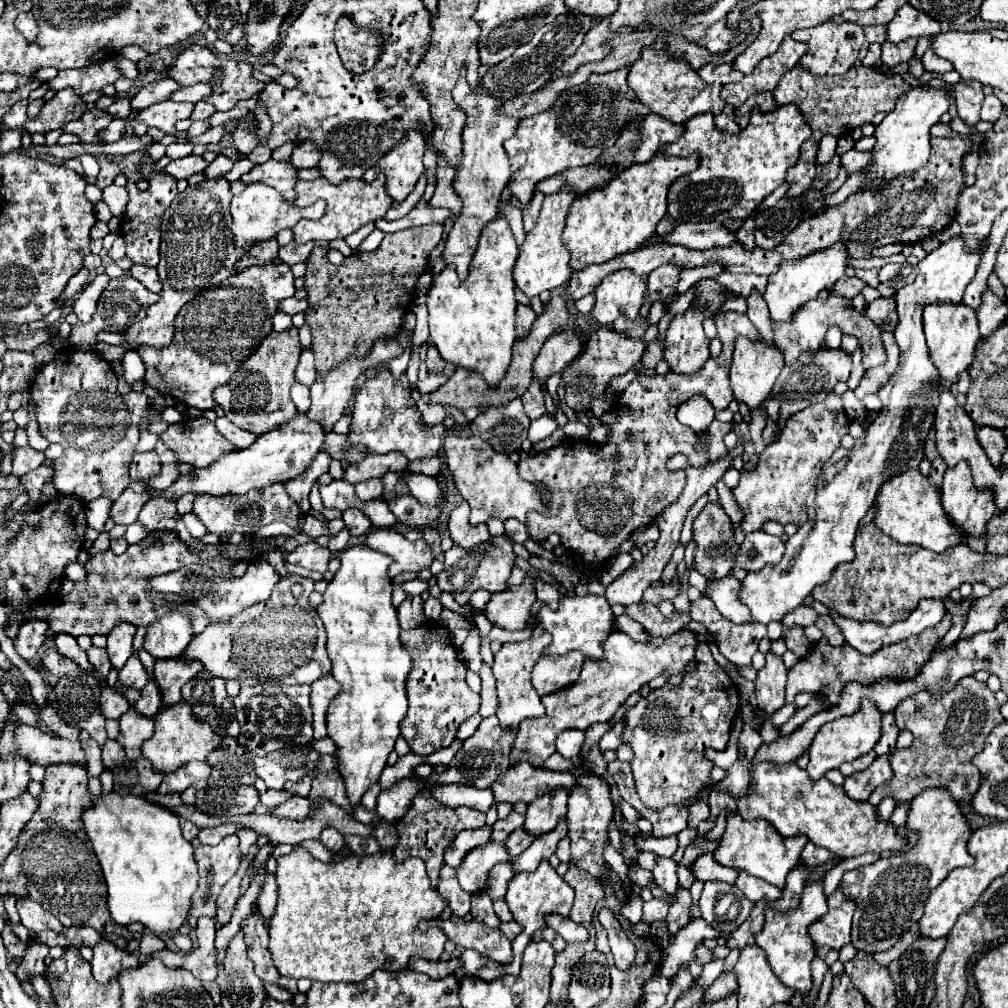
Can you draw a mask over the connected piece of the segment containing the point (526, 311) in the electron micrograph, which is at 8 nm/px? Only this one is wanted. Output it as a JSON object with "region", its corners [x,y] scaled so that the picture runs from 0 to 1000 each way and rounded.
{"region":[[[515,303],[513,305],[513,334],[525,332],[525,328],[529,324],[529,318],[531,318],[529,307],[521,305],[521,303]]]}

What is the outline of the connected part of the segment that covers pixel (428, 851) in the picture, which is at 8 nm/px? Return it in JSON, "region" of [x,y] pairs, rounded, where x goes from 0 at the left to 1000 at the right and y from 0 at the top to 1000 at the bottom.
{"region":[[[422,783],[412,789],[410,799],[402,807],[402,811],[392,816],[396,832],[394,832],[394,838],[390,840],[390,850],[394,856],[404,854],[406,850],[420,852],[422,860],[424,860],[424,868],[428,870],[428,878],[434,880],[436,864],[441,858],[439,848],[441,848],[443,840],[449,836],[449,832],[453,830],[453,826],[459,822],[475,822],[479,818],[481,818],[481,807],[475,807],[465,801],[451,801],[451,803],[443,801],[438,795],[428,793],[426,783]]]}

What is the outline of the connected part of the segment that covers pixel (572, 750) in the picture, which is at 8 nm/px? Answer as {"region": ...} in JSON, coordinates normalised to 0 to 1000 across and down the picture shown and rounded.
{"region":[[[563,723],[559,727],[555,727],[553,731],[553,747],[559,749],[561,753],[568,753],[576,747],[580,739],[580,727],[574,727],[572,723]]]}

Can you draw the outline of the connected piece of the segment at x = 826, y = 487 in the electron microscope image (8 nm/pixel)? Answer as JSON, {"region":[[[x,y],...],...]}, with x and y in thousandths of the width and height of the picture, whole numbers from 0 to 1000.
{"region":[[[947,233],[912,259],[912,273],[908,281],[898,283],[888,291],[892,322],[888,324],[886,332],[892,342],[894,356],[882,380],[872,388],[876,408],[868,418],[862,420],[858,432],[848,438],[846,445],[834,443],[820,459],[816,459],[809,487],[801,491],[803,517],[795,521],[787,533],[781,535],[777,557],[769,561],[769,564],[757,564],[757,568],[741,568],[737,574],[733,594],[743,602],[745,618],[775,618],[783,606],[797,600],[799,592],[809,580],[822,576],[824,566],[830,561],[844,557],[848,553],[848,527],[854,513],[866,501],[872,481],[876,481],[880,473],[888,473],[888,469],[912,465],[912,459],[918,455],[916,445],[920,430],[926,422],[928,402],[932,400],[930,384],[934,382],[930,366],[922,358],[924,354],[916,334],[916,303],[955,297],[955,289],[967,275],[977,247],[979,239],[973,239],[967,249],[959,249],[957,237]]]}

